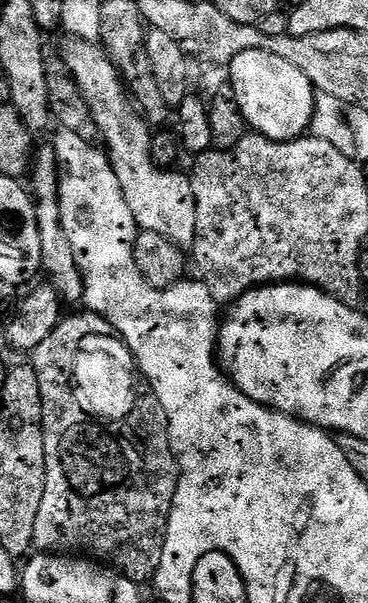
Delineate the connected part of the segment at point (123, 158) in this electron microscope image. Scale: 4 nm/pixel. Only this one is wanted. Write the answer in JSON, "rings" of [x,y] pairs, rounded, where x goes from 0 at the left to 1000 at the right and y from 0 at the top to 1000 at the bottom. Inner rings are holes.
{"rings":[[[193,63],[171,76],[179,121],[220,146],[242,179],[269,207],[277,240],[307,285],[340,318],[351,352],[361,352],[380,381],[427,385],[470,405],[500,411],[530,406],[535,391],[535,338],[524,325],[516,294],[476,282],[443,282],[410,257],[413,211],[367,174],[345,138],[321,113],[266,68]]]}

